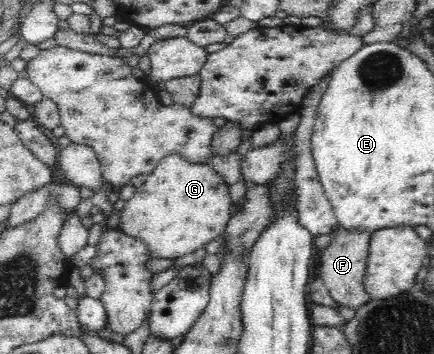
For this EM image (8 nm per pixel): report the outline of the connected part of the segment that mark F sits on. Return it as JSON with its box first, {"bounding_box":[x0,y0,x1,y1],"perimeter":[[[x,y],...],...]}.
{"bounding_box":[320,228,372,309],"perimeter":[[[336,228],[331,234],[328,247],[320,252],[320,273],[324,285],[330,296],[336,301],[336,308],[340,305],[358,309],[371,299],[365,293],[364,276],[368,259],[368,243],[372,235],[371,229],[366,228]]]}

